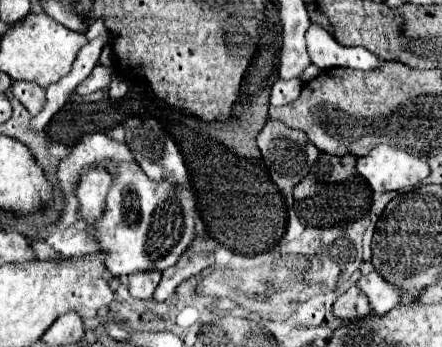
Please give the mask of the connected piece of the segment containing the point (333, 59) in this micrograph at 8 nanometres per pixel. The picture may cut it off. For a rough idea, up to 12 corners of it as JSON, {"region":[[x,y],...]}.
{"region":[[311,23],[307,49],[319,69],[373,71],[381,59],[365,47],[343,47]]}

